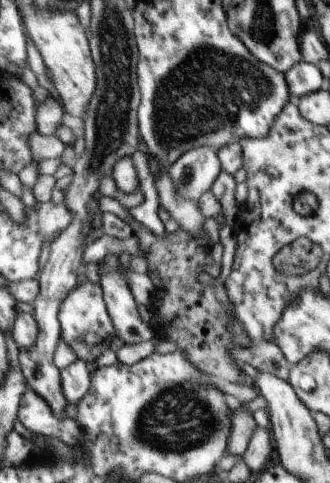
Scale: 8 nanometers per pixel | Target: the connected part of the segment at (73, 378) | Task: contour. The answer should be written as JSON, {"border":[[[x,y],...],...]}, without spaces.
{"border":[[[78,358],[61,370],[61,383],[68,402],[78,405],[92,386],[91,372],[84,361]]]}

